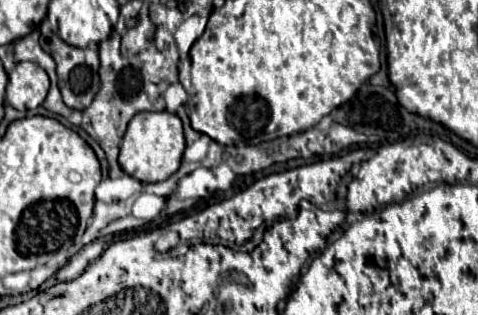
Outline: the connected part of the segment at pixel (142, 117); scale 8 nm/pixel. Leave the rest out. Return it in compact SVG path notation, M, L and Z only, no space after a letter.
M142 111L134 115L134 119L128 125L128 131L120 145L118 163L128 175L136 177L142 183L158 183L158 181L166 181L172 173L178 171L184 147L186 147L184 131L178 115L172 115L168 111L160 111L160 113Z

